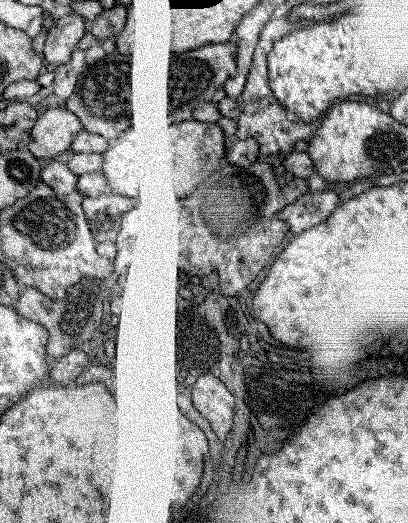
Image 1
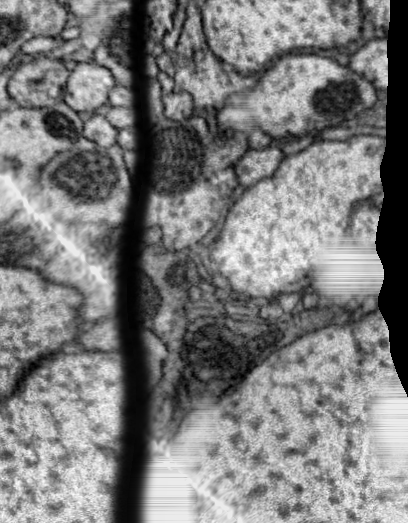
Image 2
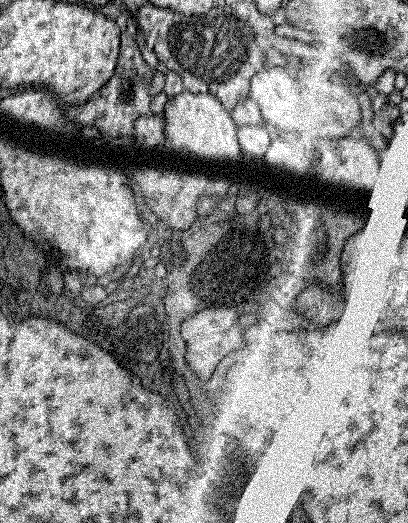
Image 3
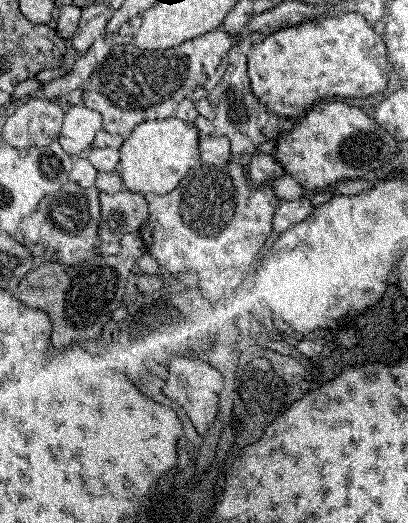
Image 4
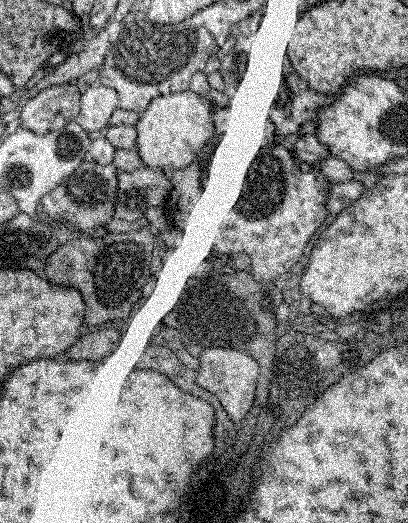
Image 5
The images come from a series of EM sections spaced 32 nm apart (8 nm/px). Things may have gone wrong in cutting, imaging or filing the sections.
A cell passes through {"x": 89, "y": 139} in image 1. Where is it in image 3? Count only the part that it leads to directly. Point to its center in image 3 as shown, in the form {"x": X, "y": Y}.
{"x": 250, "y": 113}

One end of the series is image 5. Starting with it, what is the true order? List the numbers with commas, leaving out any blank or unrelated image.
5, 4, 3, 2, 1

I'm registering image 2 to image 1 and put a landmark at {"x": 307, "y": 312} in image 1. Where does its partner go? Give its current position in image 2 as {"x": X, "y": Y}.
{"x": 260, "y": 265}

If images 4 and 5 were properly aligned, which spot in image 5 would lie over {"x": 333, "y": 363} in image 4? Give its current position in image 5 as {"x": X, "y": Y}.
{"x": 370, "y": 347}

